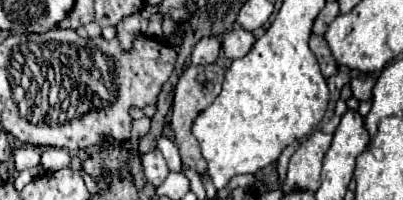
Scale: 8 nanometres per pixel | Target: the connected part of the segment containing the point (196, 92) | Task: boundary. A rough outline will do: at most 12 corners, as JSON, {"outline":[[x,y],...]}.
{"outline":[[188,66],[178,78],[172,128],[182,162],[206,174],[194,118],[220,94],[224,68]]}

